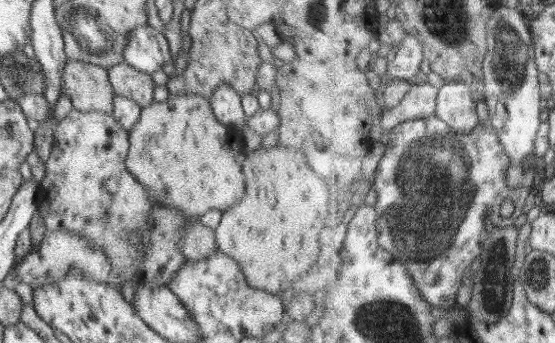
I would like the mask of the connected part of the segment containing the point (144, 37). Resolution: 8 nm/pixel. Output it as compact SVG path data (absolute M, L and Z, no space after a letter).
M150 24L130 31L130 39L123 54L126 63L149 74L173 63L168 39Z

